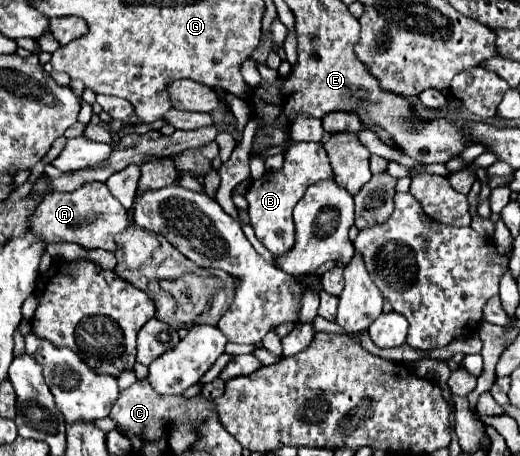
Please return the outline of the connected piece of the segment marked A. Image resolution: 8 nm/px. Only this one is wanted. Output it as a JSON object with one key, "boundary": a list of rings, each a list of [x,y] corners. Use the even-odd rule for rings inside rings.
{"boundary":[[[92,182],[70,194],[46,194],[44,202],[36,208],[36,214],[32,214],[28,224],[32,226],[32,230],[42,234],[46,242],[72,242],[86,250],[102,248],[114,252],[114,236],[124,232],[132,222],[128,218],[128,212],[110,194],[110,190],[100,182]]]}

